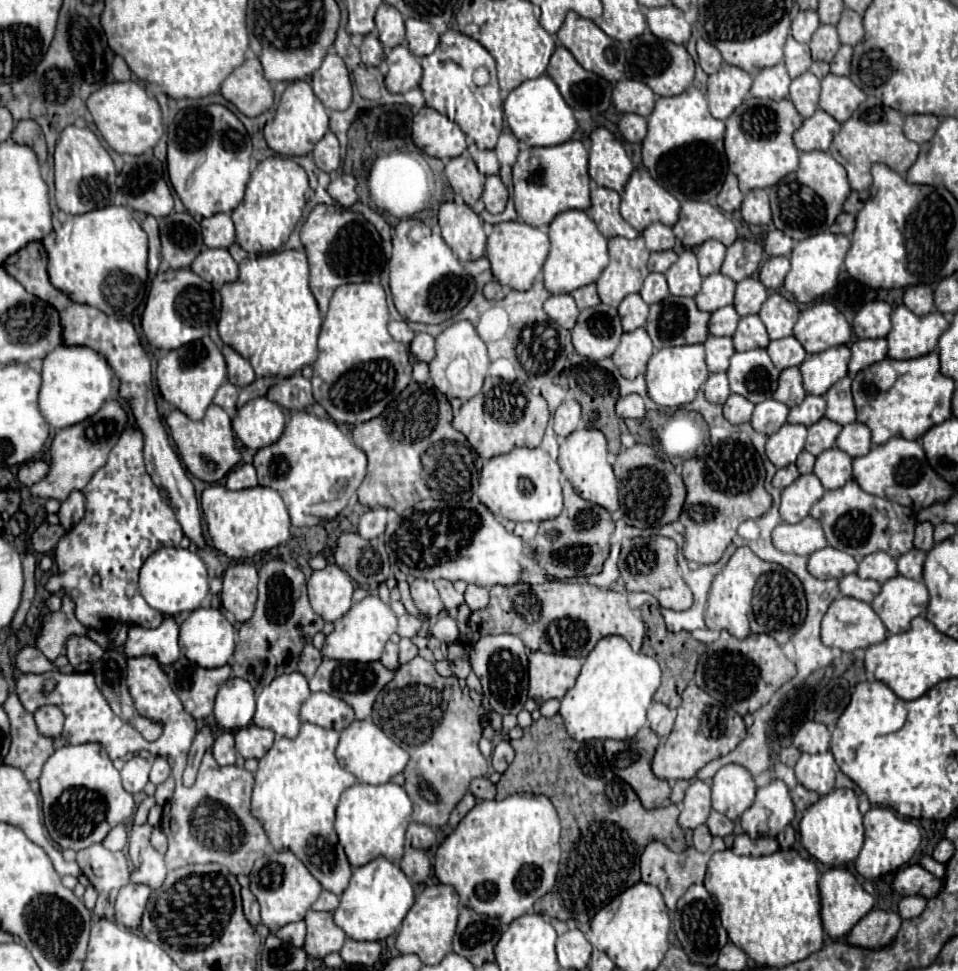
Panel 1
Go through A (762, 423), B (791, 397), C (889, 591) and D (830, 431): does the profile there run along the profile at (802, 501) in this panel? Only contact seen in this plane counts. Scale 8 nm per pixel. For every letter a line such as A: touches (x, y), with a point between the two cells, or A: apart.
A: apart
B: apart
C: apart
D: apart

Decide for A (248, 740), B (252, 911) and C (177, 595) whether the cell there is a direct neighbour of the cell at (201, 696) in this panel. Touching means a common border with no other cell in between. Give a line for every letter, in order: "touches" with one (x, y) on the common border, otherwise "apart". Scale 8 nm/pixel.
A: apart
B: apart
C: apart

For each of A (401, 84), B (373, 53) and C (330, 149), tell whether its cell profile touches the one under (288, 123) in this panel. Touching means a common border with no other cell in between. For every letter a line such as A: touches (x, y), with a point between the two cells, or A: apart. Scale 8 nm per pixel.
A: apart
B: apart
C: touches (316, 143)

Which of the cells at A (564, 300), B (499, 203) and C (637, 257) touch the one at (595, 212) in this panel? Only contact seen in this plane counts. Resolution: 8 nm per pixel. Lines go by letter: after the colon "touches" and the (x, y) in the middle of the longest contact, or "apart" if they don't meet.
A: apart
B: apart
C: touches (624, 237)

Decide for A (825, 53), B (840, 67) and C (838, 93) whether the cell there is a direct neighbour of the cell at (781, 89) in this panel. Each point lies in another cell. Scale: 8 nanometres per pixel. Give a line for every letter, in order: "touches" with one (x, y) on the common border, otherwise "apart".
A: apart
B: apart
C: apart

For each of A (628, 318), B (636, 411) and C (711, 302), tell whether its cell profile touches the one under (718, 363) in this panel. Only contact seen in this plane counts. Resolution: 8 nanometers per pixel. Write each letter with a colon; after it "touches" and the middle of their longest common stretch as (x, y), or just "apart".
A: apart
B: apart
C: apart

